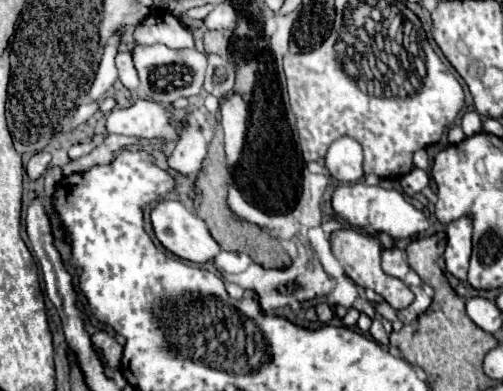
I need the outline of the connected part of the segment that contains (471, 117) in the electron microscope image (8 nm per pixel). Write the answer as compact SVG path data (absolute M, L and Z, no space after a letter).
M466 112L464 118L462 118L462 130L464 130L464 134L466 136L474 136L474 134L480 132L480 128L482 128L480 116L476 112Z

